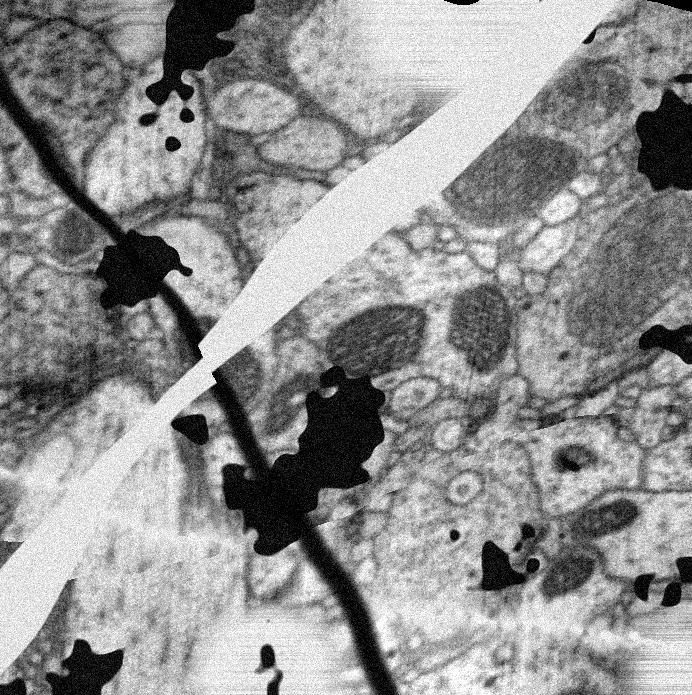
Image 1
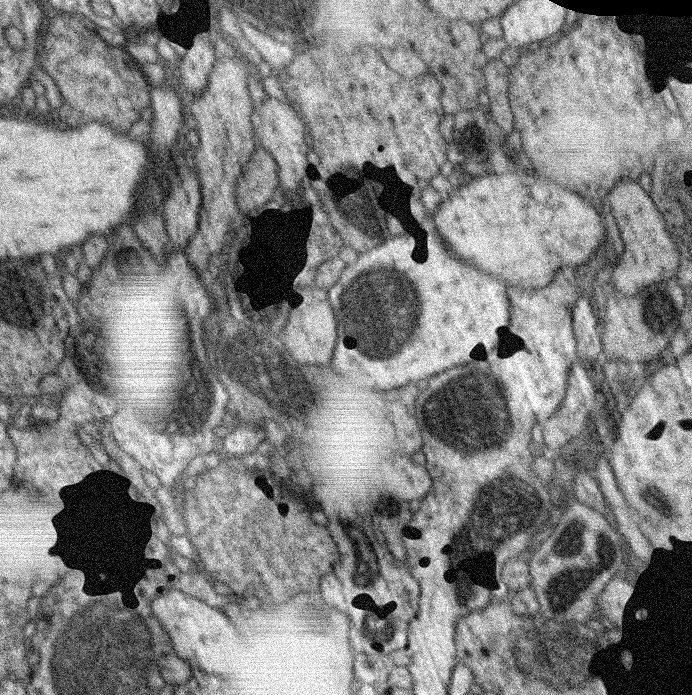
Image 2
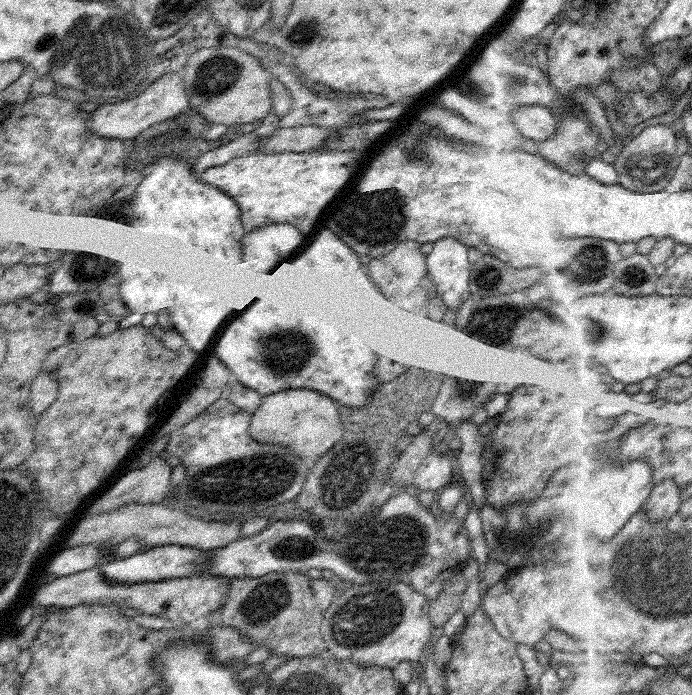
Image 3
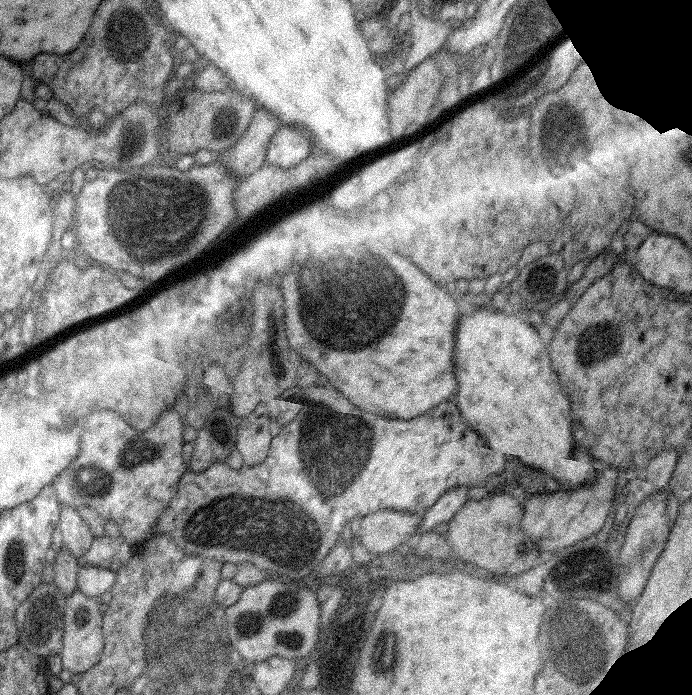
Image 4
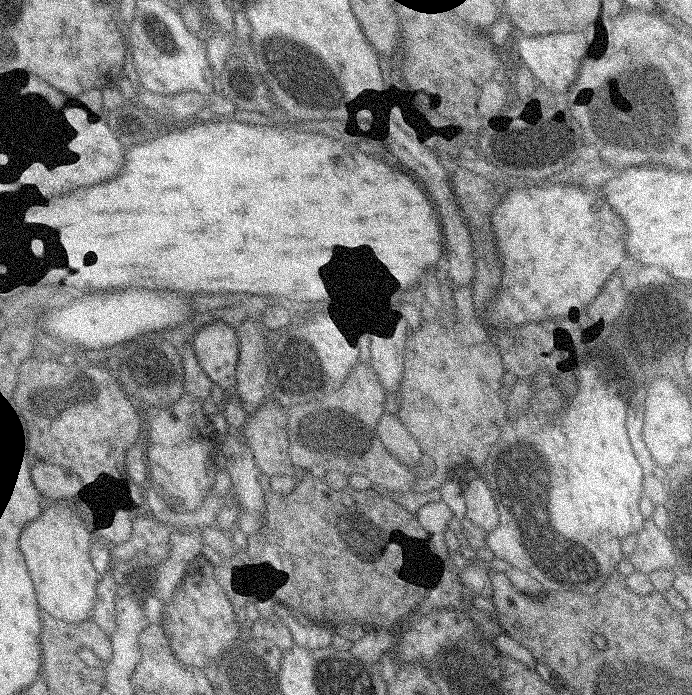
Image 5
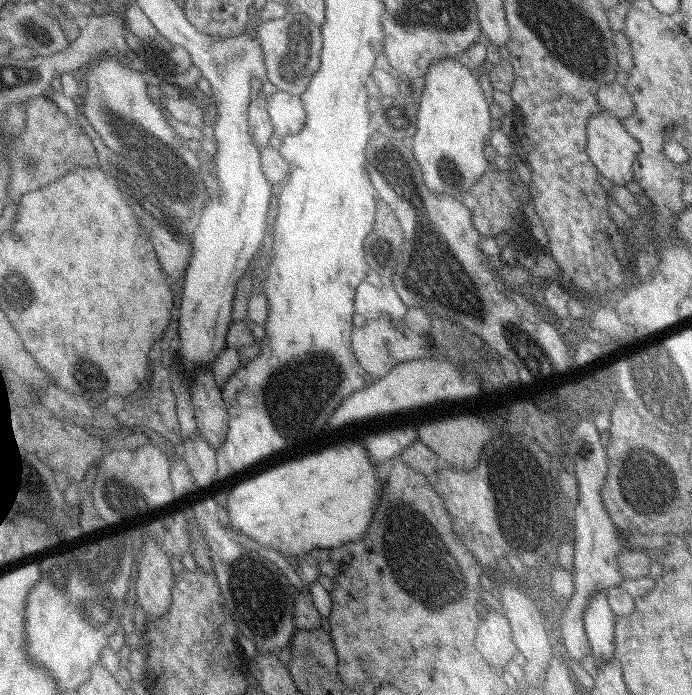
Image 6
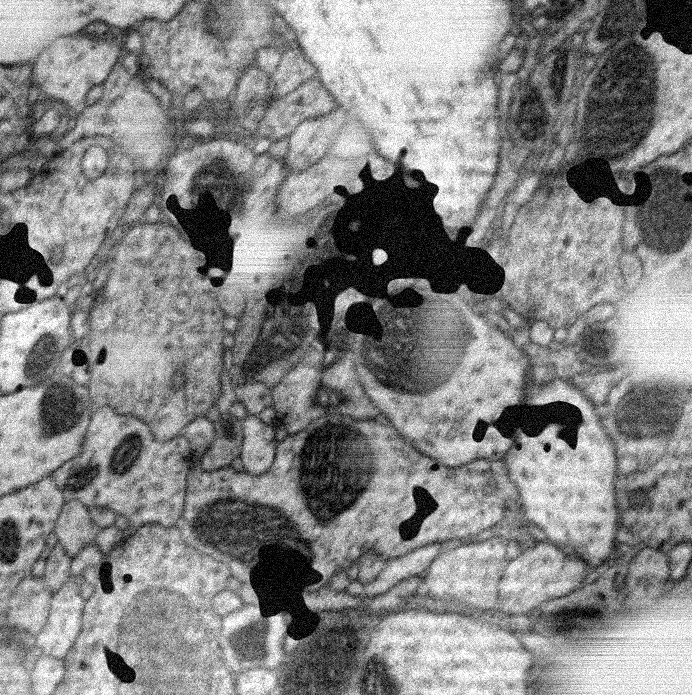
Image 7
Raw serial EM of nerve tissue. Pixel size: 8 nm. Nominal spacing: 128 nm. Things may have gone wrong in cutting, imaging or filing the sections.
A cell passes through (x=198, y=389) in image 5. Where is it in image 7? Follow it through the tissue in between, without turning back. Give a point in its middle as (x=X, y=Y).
(x=311, y=101)

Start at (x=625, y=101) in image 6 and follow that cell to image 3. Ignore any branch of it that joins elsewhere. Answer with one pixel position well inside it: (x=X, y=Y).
(x=665, y=499)

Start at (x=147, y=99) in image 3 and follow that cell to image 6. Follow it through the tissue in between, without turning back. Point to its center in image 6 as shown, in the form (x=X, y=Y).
(x=155, y=584)

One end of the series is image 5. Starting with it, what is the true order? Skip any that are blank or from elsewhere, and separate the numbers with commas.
5, 1, 7, 4, 2, 3, 6

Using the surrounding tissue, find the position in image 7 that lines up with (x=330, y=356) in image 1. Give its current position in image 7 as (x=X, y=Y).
(x=351, y=435)

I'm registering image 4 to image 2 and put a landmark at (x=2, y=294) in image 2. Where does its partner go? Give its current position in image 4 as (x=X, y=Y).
(x=137, y=11)

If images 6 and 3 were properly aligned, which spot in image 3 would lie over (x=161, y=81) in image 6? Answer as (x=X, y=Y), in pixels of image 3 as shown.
(x=593, y=33)

